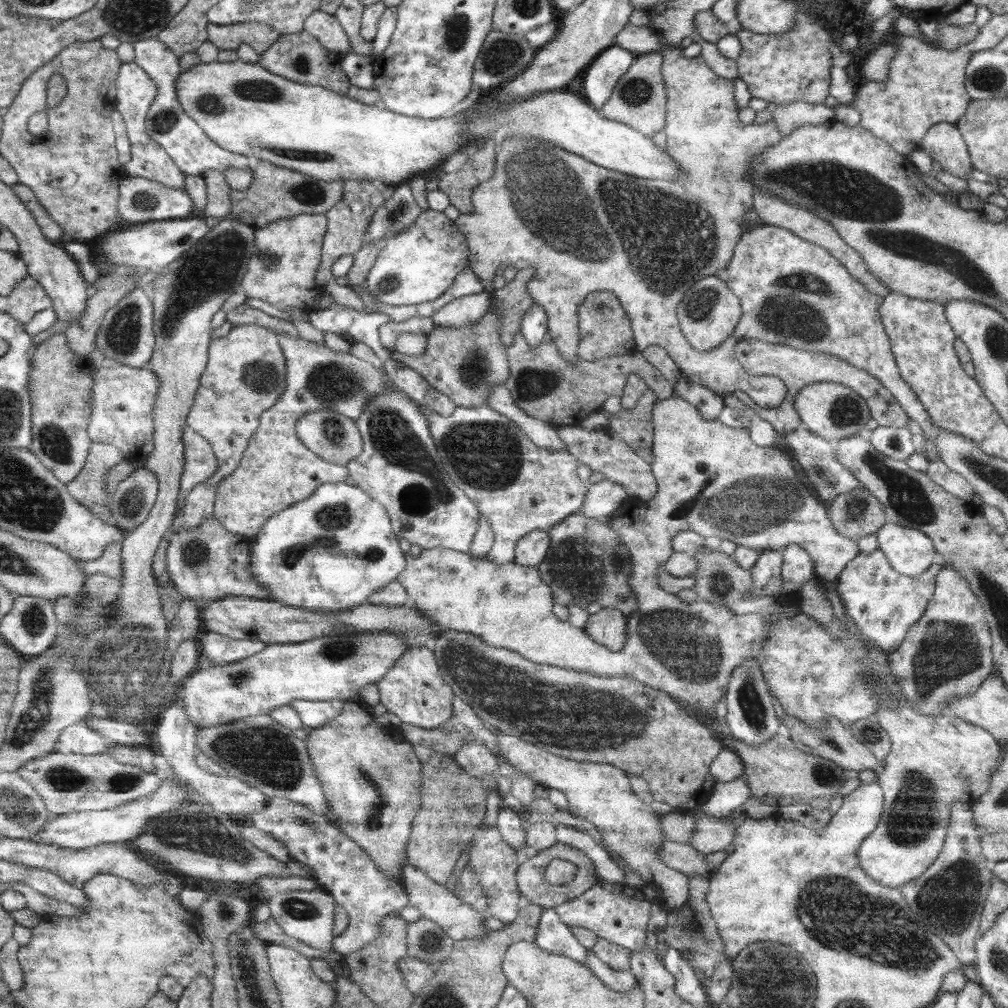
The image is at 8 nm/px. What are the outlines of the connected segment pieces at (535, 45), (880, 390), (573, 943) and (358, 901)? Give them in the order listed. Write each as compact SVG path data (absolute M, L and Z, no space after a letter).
M557 20L529 30L526 34L506 34L492 29L481 46L476 63L473 66L472 82L478 84L482 90L493 91L503 82L513 79L517 74L526 70L532 62L534 53L540 47L556 36L558 32Z
M742 339L736 344L735 357L747 373L755 377L764 375L778 377L785 382L787 393L784 401L774 409L762 409L751 401L744 391L735 392L739 401L742 401L744 405L756 411L756 415L760 419L767 420L771 423L780 436L794 432L803 426L803 422L798 417L798 413L796 413L796 408L794 407L796 395L803 386L817 382L837 382L851 388L856 394L864 398L866 405L869 407L871 418L876 420L879 425L908 427L908 415L904 413L904 409L900 407L900 404L892 396L892 393L877 378L874 378L865 370L860 370L848 364L845 360L833 354L818 351L804 351L788 347L788 345L784 344L770 344L764 343L763 341L748 342L748 339Z
M543 907L534 941L546 952L562 954L587 966L587 948L578 942L554 908Z
M270 796L264 810L250 814L242 821L274 836L283 842L291 858L304 862L318 880L320 889L334 898L347 912L349 923L345 931L333 937L333 950L346 955L362 948L377 937L382 919L393 911L400 911L408 904L409 896L400 881L387 877L363 848L340 832L326 818L314 814L302 803Z

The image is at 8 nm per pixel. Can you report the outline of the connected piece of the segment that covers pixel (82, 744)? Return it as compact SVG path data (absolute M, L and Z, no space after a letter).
M78 722L62 732L56 744L56 751L93 755L108 753L108 748L112 748L112 745L114 744L109 744L105 738L88 728L84 722Z

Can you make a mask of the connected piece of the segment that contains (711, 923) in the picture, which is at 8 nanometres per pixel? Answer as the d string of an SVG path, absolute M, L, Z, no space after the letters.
M690 875L689 880L688 900L680 908L669 911L666 928L660 932L658 937L668 946L677 948L678 951L688 953L691 956L688 962L696 970L696 973L702 973L705 976L702 983L704 984L712 978L717 962L730 964L731 958L725 953L723 940L706 902L706 894L710 890L709 880L698 875Z

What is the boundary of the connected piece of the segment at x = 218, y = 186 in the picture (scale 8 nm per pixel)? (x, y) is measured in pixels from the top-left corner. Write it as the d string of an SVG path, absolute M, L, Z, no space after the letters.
M209 170L204 171L201 176L206 185L207 200L202 214L205 217L212 216L214 218L220 218L229 214L232 210L231 188L225 174L219 170Z

